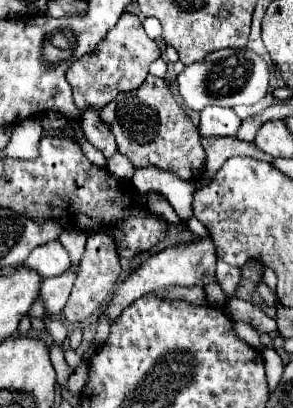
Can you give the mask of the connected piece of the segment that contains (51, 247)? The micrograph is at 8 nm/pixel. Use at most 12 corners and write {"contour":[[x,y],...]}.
{"contour":[[54,240],[34,248],[24,266],[40,278],[70,266],[64,246]]}

